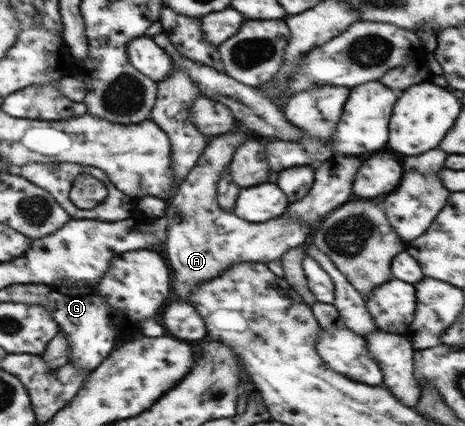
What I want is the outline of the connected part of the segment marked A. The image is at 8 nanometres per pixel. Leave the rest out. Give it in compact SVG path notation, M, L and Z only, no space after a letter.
M239 121L232 132L212 137L198 162L168 200L169 205L164 210L168 234L162 252L172 274L171 299L177 302L190 303L200 284L220 277L226 268L234 264L267 263L282 258L290 249L307 245L314 227L306 222L281 215L260 224L250 224L233 212L220 208L217 199L220 175L229 168L236 149L250 137L255 137L253 131Z

